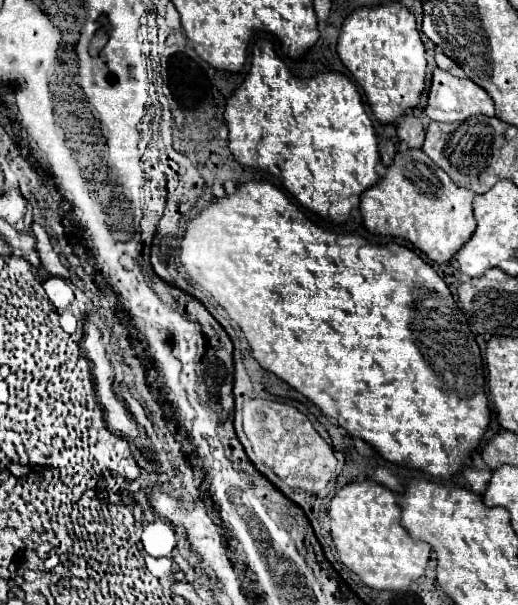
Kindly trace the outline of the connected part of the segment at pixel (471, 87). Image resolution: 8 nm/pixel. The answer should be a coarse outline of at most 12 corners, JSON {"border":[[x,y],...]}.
{"border":[[434,70],[426,116],[438,122],[494,116],[468,78]]}

